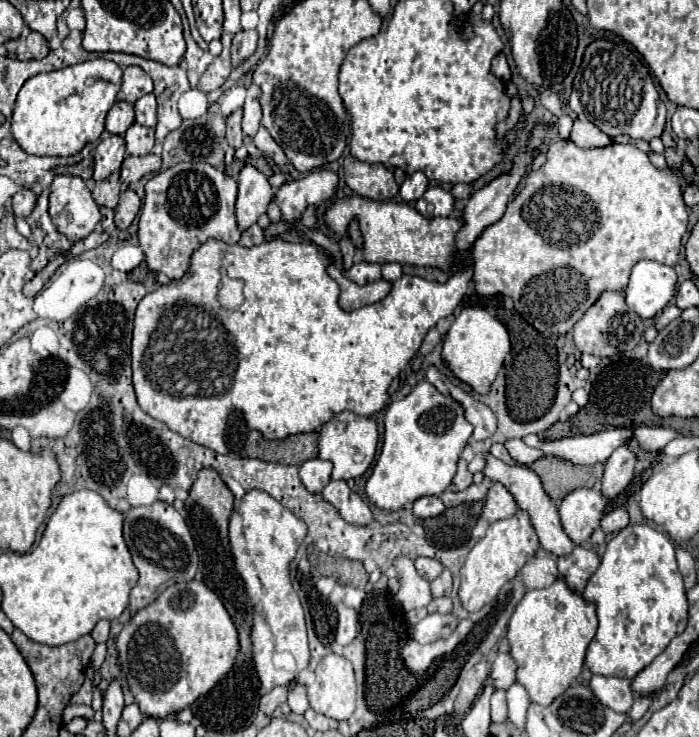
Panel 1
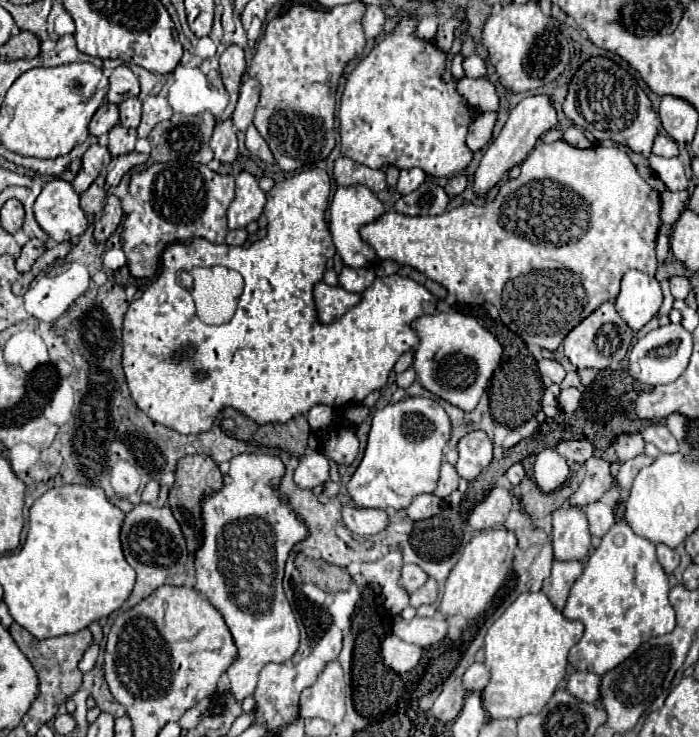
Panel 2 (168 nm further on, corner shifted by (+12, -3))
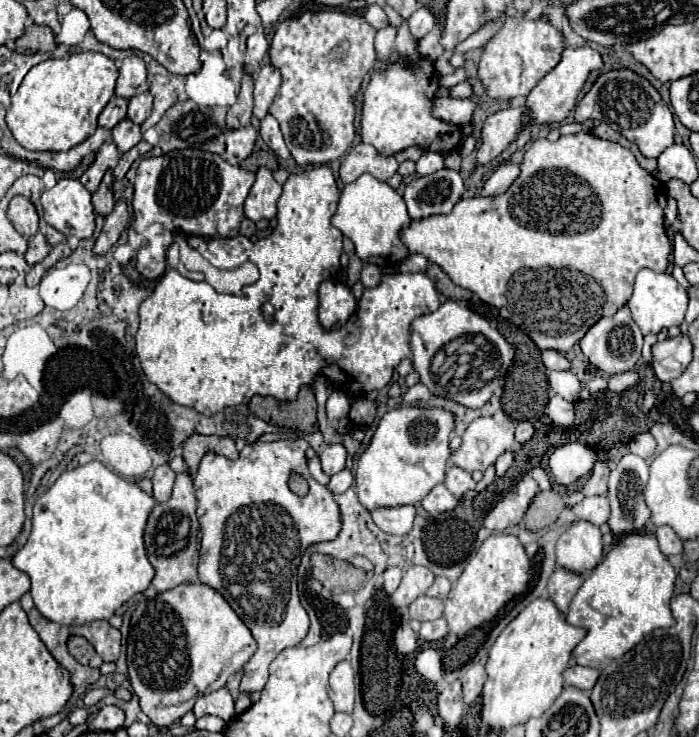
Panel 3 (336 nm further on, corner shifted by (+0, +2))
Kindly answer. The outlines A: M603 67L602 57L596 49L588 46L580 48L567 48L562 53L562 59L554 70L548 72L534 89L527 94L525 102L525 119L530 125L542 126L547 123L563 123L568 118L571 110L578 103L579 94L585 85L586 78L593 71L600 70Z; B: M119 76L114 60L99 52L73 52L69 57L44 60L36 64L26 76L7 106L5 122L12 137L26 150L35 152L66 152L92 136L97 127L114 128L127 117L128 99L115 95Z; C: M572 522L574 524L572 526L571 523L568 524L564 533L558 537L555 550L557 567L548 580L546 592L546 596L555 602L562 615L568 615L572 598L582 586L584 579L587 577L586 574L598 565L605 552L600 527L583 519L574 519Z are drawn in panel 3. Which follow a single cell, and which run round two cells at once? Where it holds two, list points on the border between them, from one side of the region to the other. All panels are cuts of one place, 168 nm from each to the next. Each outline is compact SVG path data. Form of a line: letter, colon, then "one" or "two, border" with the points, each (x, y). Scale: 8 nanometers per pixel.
A: one
B: two, border (114, 94), (98, 114), (97, 126)
C: two, border (557, 565), (571, 569), (585, 574)

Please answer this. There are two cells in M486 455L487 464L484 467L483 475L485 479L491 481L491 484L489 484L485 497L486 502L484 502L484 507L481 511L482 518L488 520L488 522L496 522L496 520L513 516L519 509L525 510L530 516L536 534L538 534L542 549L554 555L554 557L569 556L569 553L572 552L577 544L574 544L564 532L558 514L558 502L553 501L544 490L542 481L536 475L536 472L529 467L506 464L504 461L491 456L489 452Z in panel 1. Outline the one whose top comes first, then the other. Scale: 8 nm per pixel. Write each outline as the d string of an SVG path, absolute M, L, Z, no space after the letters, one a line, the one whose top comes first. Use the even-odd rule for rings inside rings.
M487 452L486 455L487 464L483 471L485 479L503 484L510 494L512 494L515 502L518 503L519 509L528 512L532 521L532 526L534 526L534 530L536 530L536 534L538 534L537 536L542 549L544 549L545 552L554 555L554 557L569 556L569 553L572 552L577 544L574 544L566 532L564 532L558 514L558 502L553 501L552 498L550 498L550 495L544 490L542 481L538 475L536 475L536 472L529 467L506 464L504 461L491 456L489 452Z
M491 481L485 498L486 502L481 512L482 518L488 522L509 518L519 510L512 494L500 482Z

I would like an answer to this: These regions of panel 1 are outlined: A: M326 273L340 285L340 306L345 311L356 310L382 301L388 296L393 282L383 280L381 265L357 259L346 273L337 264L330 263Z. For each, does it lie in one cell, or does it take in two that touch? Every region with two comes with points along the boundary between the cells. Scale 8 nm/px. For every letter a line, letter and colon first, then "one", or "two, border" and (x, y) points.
A: two, border (346, 273), (348, 277), (360, 285), (381, 279)

